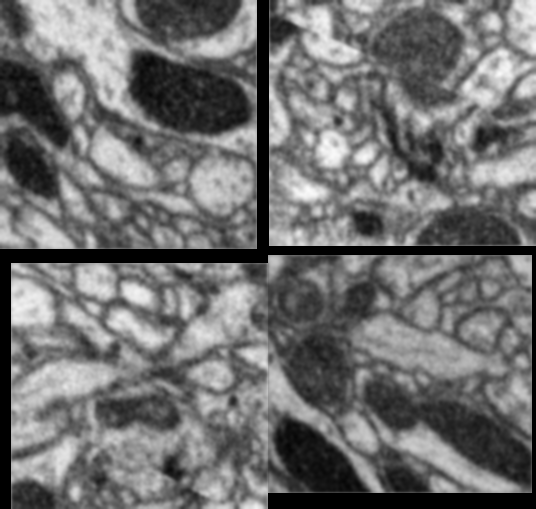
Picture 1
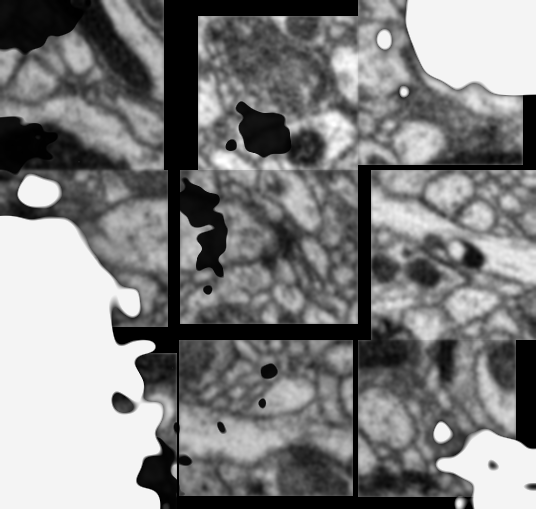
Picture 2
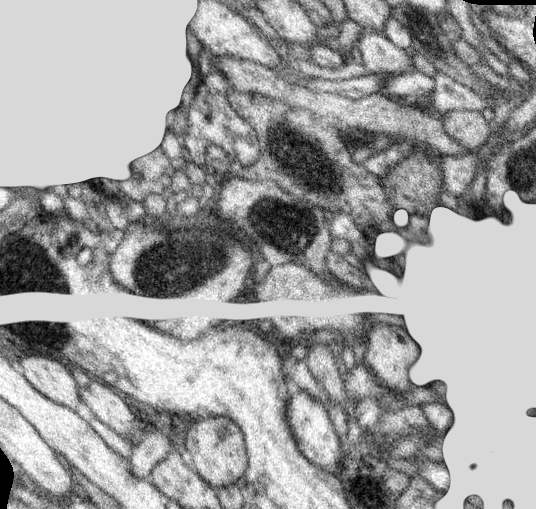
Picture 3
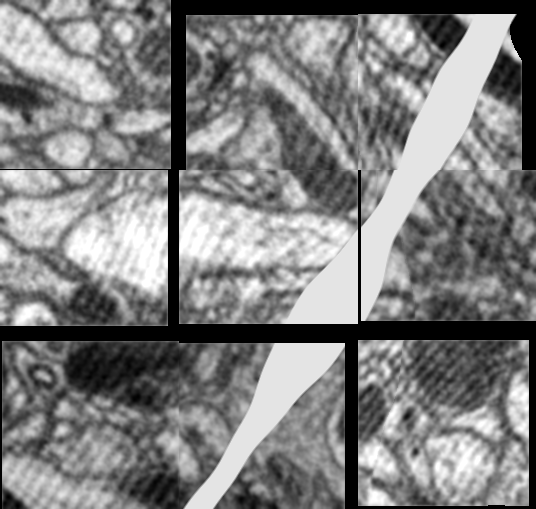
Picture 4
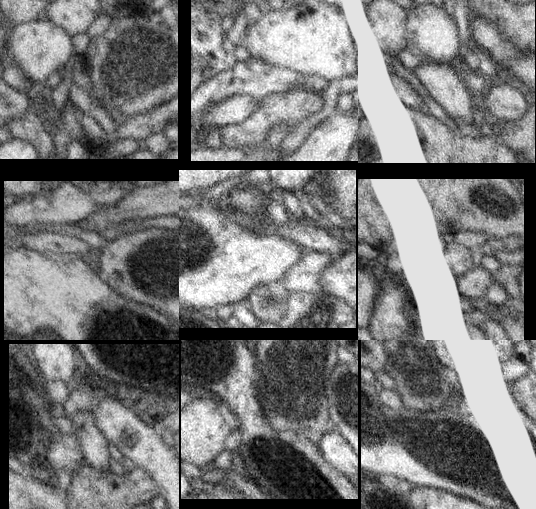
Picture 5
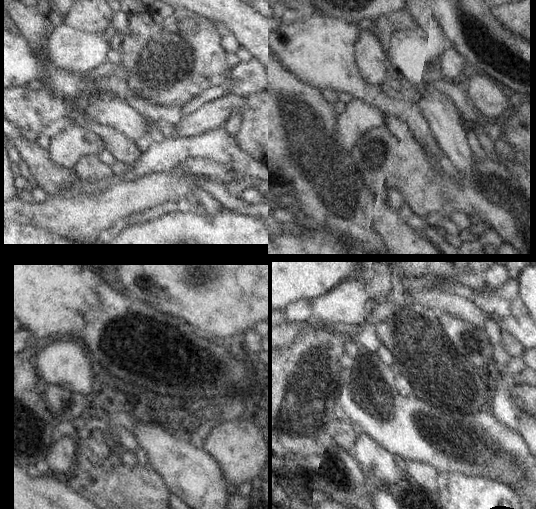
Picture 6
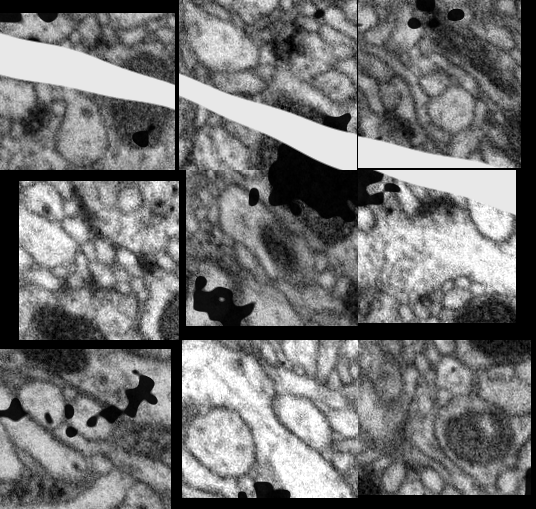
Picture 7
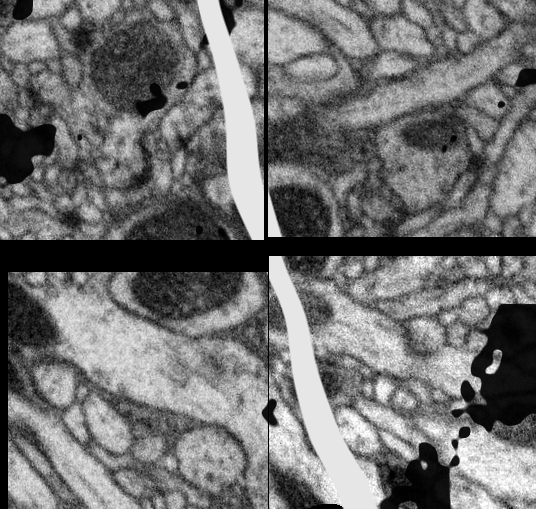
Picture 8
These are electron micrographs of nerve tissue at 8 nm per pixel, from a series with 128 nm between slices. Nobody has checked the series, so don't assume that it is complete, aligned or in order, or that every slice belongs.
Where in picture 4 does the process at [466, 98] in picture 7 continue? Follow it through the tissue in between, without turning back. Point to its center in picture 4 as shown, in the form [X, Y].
[498, 116]

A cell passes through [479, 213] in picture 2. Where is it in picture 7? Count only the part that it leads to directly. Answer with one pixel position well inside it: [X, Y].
[12, 98]

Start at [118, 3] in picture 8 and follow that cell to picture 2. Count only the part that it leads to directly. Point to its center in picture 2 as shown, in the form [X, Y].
[455, 190]

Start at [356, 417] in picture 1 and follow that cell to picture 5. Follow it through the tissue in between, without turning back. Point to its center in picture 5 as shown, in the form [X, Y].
[333, 447]

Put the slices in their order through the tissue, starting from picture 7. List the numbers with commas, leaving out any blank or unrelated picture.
7, 3, 8, 1, 5, 6, 4, 2

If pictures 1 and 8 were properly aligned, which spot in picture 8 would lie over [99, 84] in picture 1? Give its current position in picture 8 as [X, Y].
[87, 364]

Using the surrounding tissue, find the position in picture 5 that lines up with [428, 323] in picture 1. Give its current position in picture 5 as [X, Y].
[409, 342]

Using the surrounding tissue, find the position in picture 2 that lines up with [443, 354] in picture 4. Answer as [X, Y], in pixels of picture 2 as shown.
[257, 51]

